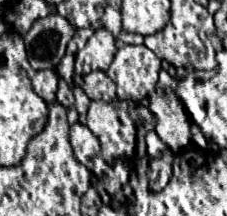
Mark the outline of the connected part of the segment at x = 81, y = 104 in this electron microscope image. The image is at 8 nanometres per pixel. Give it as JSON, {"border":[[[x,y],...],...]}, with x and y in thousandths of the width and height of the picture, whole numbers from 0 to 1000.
{"border":[[[326,403],[326,449],[335,449],[335,514],[344,514],[344,532],[352,532],[352,542],[379,542],[379,523],[388,523],[388,477],[396,477],[388,440],[361,431],[352,403]]]}

